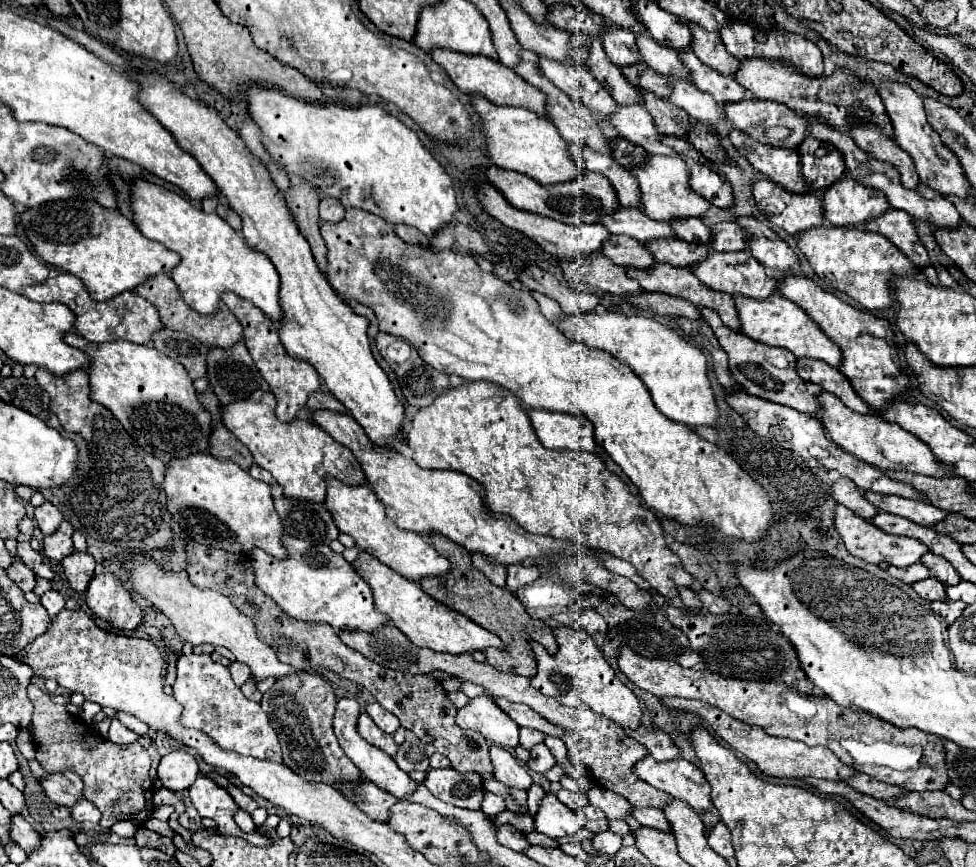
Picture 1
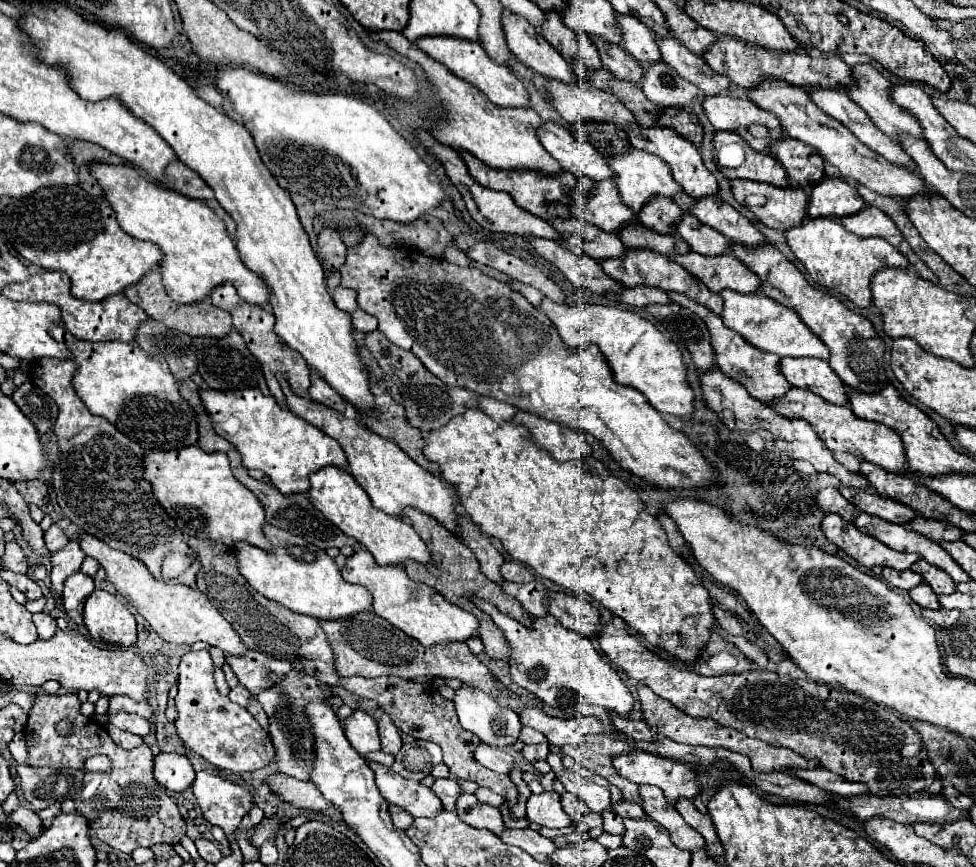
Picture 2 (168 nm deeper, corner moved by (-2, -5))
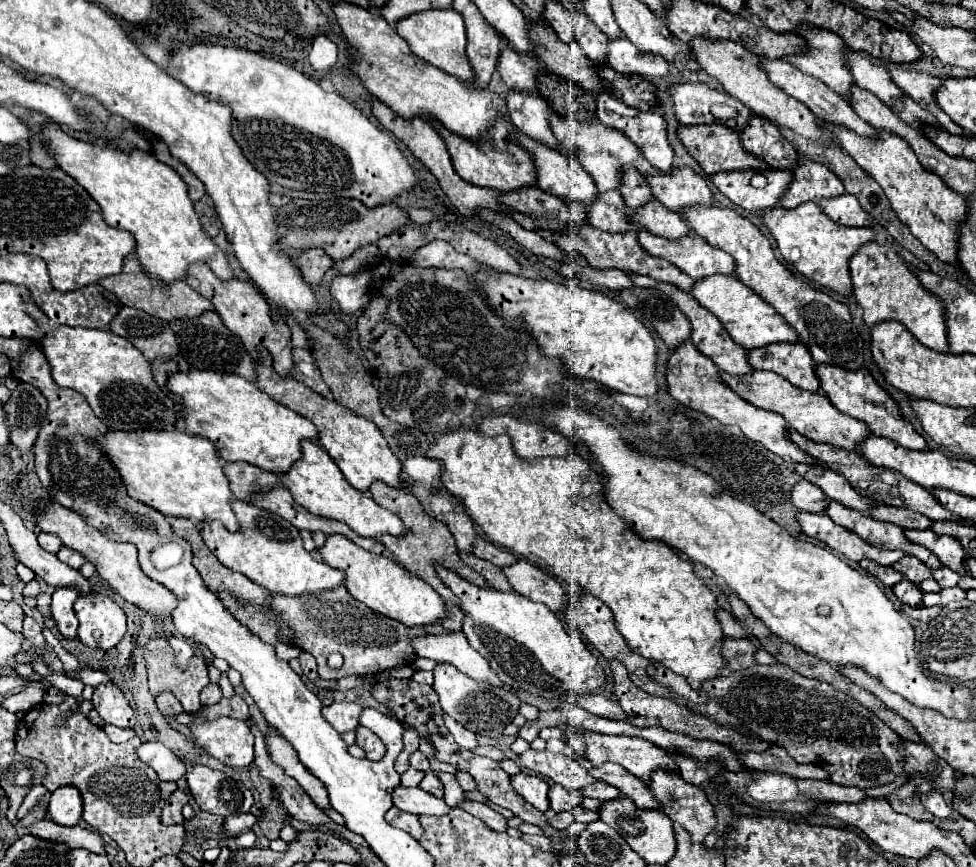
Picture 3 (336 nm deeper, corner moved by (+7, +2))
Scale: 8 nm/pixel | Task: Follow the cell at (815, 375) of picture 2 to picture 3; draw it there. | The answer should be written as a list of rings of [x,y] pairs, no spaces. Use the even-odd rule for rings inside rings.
[[[770,343],[760,349],[748,351],[748,363],[754,369],[768,369],[782,375],[792,385],[818,391],[820,383],[814,375],[814,361],[804,343]]]

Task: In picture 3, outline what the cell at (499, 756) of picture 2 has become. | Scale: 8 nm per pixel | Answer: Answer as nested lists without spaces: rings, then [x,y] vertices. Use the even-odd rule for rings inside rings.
[[[444,715],[444,723],[446,723],[448,731],[454,735],[456,743],[458,743],[460,747],[464,747],[464,749],[474,749],[474,747],[478,747],[476,735],[474,735],[472,731],[468,731],[466,727],[462,727],[460,723],[456,723],[450,715]]]

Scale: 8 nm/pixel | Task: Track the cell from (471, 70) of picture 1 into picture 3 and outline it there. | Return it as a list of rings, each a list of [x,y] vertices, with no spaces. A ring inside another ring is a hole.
[[[422,11],[420,15],[412,15],[412,19],[400,19],[400,23],[396,23],[396,31],[410,43],[412,53],[424,59],[428,65],[438,67],[460,81],[472,81],[474,73],[466,57],[466,31],[458,11]]]

